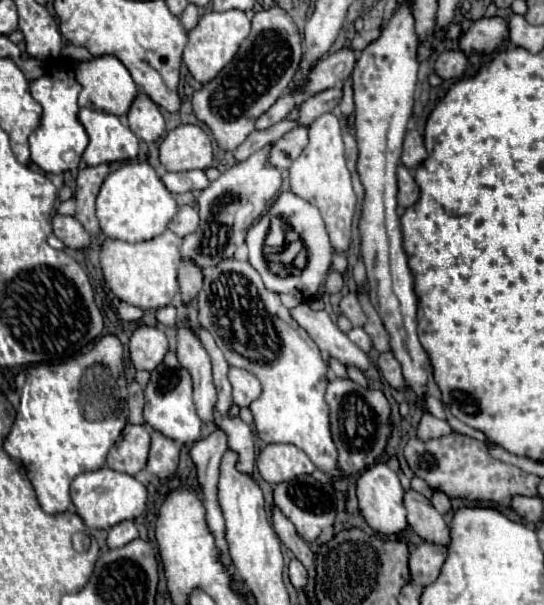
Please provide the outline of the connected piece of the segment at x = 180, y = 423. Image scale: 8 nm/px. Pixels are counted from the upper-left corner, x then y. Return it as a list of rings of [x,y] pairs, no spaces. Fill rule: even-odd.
[[[169,350],[163,358],[163,362],[151,372],[151,380],[145,386],[145,422],[161,432],[163,436],[179,442],[179,444],[193,444],[195,440],[199,440],[201,434],[201,420],[195,414],[195,406],[193,406],[193,380],[191,374],[179,364],[177,354],[173,350]]]

